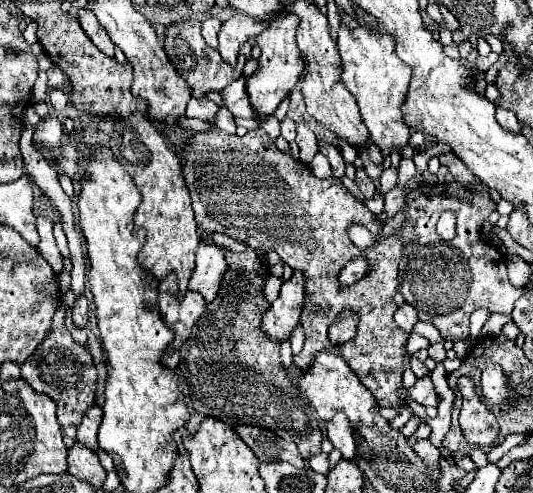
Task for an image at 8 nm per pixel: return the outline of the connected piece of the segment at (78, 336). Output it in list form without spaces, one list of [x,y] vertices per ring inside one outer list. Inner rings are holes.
[[[67,311],[67,317],[65,317],[65,327],[71,331],[73,339],[75,339],[79,345],[87,345],[87,331],[85,331],[85,329],[77,329],[77,327],[71,323],[71,311]]]

